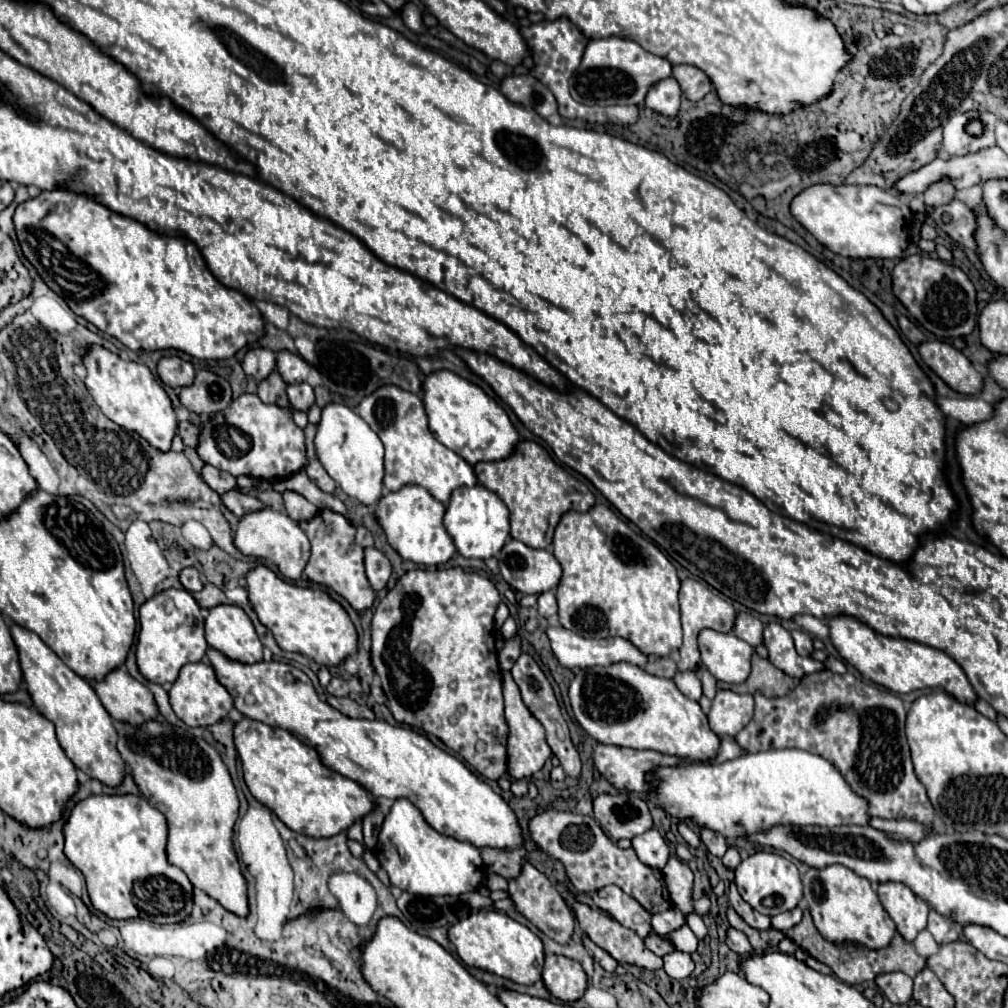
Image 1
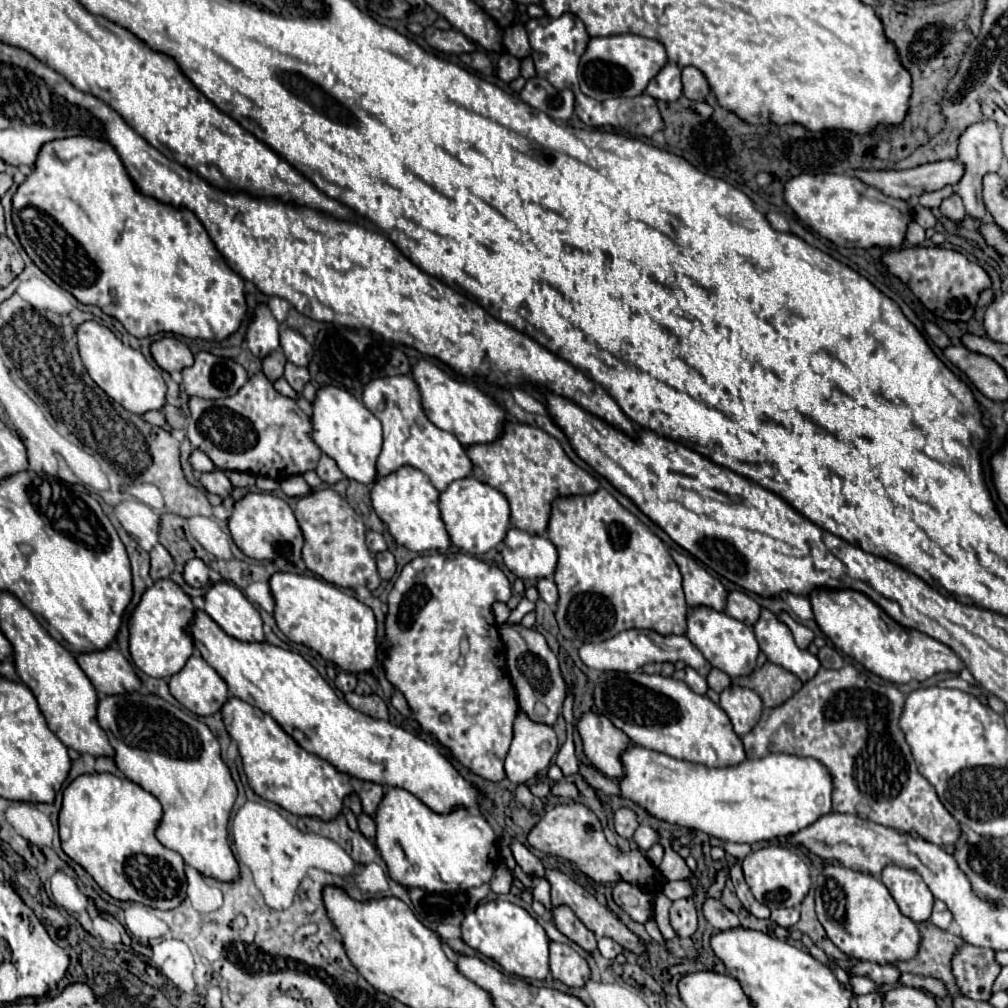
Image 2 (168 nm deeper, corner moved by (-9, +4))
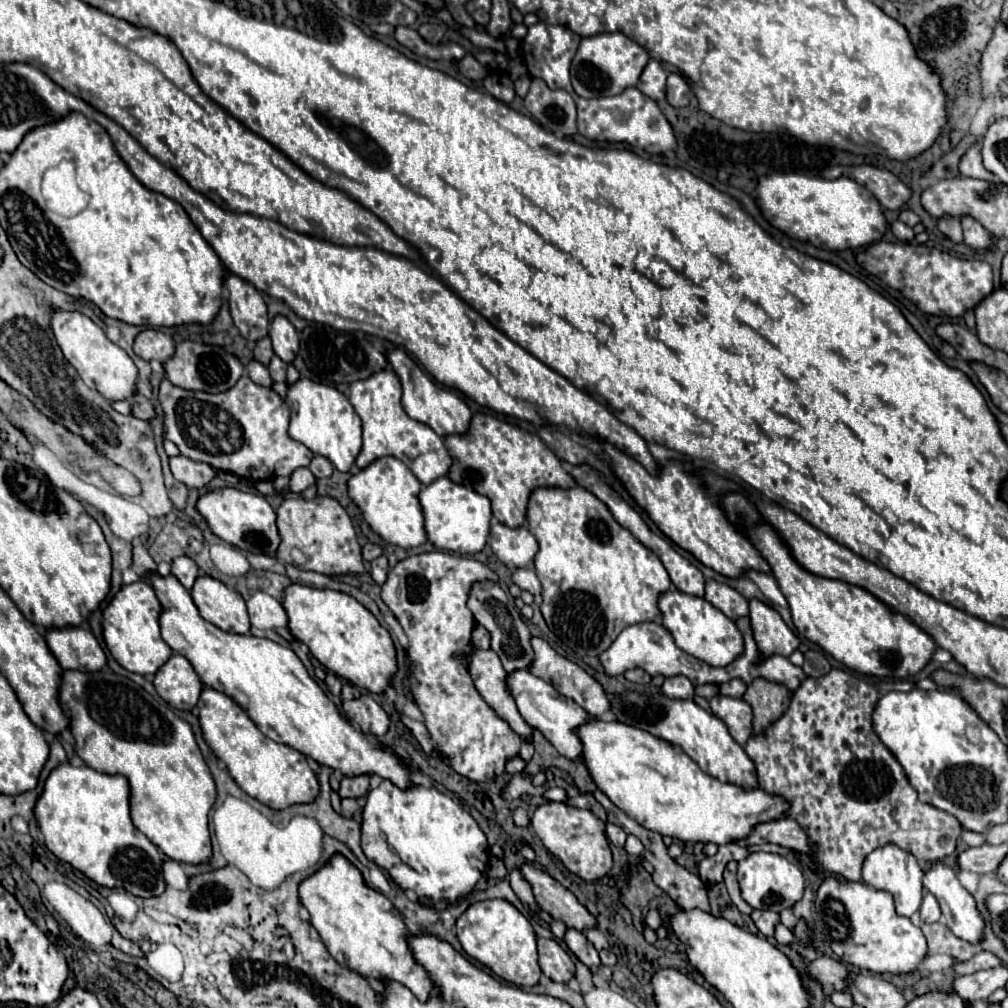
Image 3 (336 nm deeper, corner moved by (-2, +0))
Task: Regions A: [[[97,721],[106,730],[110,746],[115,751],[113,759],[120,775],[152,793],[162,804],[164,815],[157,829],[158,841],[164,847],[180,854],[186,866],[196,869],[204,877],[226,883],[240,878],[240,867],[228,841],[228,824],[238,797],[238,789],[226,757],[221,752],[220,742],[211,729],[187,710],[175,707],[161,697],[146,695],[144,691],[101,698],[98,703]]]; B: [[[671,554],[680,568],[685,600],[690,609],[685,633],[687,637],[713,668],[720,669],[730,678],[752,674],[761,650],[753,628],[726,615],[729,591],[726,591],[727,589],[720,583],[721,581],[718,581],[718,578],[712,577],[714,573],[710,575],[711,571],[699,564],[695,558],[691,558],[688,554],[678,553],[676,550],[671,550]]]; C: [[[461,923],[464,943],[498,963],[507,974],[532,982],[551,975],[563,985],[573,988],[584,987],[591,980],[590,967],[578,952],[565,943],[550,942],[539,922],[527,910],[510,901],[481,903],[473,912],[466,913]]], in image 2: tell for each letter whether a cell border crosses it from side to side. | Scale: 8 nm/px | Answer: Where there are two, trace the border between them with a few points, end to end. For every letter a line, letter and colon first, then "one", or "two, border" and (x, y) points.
A: one
B: two, border (690, 609), (698, 606), (710, 606), (724, 612)
C: two, border (550, 942), (548, 946), (548, 972), (550, 974)

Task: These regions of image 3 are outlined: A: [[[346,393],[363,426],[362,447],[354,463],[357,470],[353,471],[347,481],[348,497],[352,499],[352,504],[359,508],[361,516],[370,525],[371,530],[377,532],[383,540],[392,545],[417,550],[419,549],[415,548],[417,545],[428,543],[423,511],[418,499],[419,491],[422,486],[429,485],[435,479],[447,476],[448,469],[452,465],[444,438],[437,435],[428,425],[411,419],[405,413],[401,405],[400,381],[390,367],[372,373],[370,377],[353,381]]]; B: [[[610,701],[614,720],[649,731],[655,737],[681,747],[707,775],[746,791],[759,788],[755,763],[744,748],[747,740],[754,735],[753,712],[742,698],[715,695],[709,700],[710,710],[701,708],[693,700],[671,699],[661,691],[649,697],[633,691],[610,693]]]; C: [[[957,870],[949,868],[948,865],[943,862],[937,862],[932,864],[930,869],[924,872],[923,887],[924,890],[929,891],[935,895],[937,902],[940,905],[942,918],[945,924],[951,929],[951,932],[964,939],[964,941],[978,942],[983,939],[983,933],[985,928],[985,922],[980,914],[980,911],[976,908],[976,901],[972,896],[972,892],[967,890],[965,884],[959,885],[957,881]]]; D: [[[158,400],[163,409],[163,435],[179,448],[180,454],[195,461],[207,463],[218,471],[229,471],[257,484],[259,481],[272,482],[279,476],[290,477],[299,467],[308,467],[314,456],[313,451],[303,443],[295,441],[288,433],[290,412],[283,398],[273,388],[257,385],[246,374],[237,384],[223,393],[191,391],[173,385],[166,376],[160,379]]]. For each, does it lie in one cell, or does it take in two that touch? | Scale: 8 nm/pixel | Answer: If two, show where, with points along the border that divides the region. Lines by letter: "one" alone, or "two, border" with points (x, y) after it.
A: two, border (357, 470), (379, 456), (392, 455), (396, 456), (422, 485)
B: two, border (709, 711), (724, 722), (728, 732), (743, 746)
C: one
D: one

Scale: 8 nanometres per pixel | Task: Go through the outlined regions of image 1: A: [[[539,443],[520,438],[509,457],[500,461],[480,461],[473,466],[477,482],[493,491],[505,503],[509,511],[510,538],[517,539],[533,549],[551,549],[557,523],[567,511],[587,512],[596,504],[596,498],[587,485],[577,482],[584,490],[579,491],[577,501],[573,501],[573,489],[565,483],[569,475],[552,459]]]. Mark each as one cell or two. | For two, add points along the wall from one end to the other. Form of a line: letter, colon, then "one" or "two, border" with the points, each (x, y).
A: one

